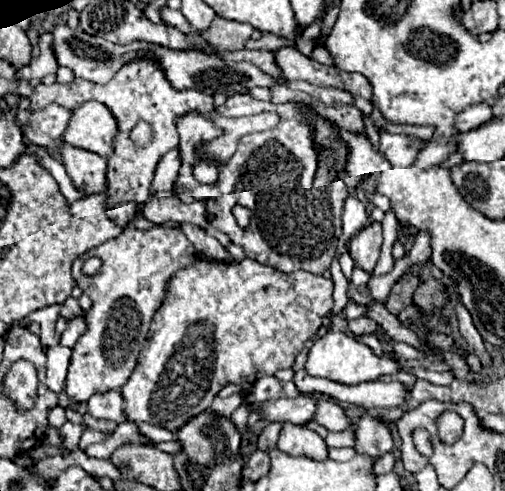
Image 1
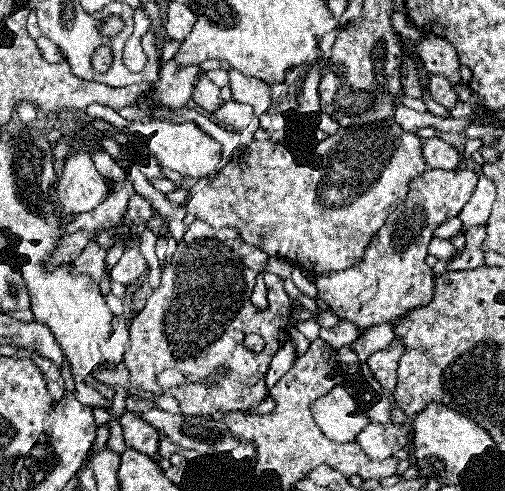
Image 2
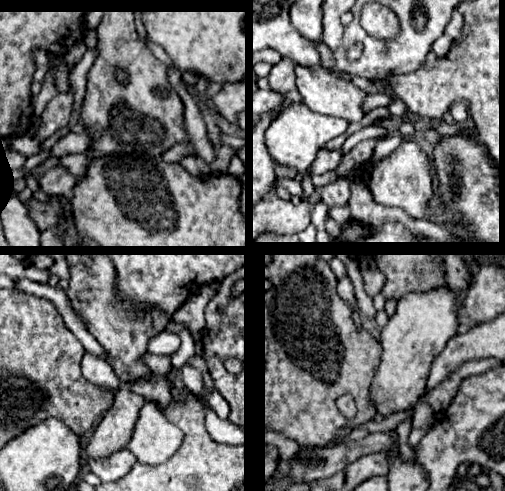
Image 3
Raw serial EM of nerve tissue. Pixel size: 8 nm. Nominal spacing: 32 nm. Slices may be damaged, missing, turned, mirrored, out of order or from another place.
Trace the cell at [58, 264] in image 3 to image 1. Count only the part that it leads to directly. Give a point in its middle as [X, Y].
[69, 308]

